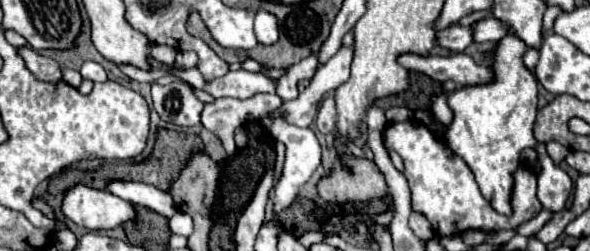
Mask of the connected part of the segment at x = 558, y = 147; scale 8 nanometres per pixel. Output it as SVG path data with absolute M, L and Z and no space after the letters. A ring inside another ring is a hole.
M548 141L546 143L546 151L548 151L548 155L552 157L552 161L556 163L556 165L560 165L560 161L564 161L564 157L568 155L568 151L570 149L566 149L562 143L558 143L558 141Z

